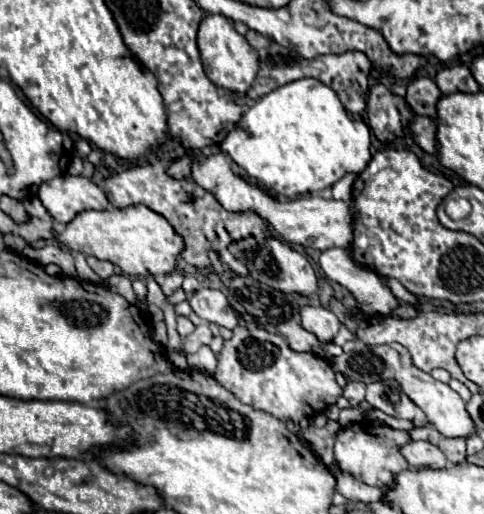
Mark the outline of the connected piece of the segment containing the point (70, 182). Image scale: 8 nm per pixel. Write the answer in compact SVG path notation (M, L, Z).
M64 173L64 175L58 175L56 179L48 181L48 183L42 183L40 185L40 191L38 191L38 197L42 201L42 205L48 209L48 213L58 221L58 223L70 223L78 213L82 211L104 211L110 207L104 191L94 185L90 179L86 177L74 177L70 173Z

